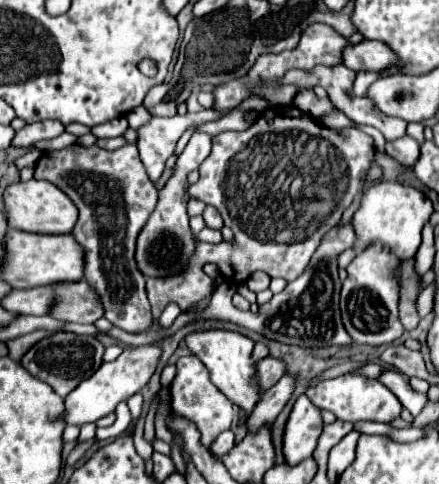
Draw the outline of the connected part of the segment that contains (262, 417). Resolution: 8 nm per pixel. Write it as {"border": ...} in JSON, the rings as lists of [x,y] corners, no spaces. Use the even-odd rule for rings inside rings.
{"border":[[[284,375],[272,389],[264,391],[262,399],[258,401],[258,407],[254,407],[252,417],[246,419],[246,427],[250,431],[256,431],[256,427],[272,423],[278,413],[284,409],[284,405],[288,403],[288,399],[292,397],[296,387],[296,377],[292,375]]]}

